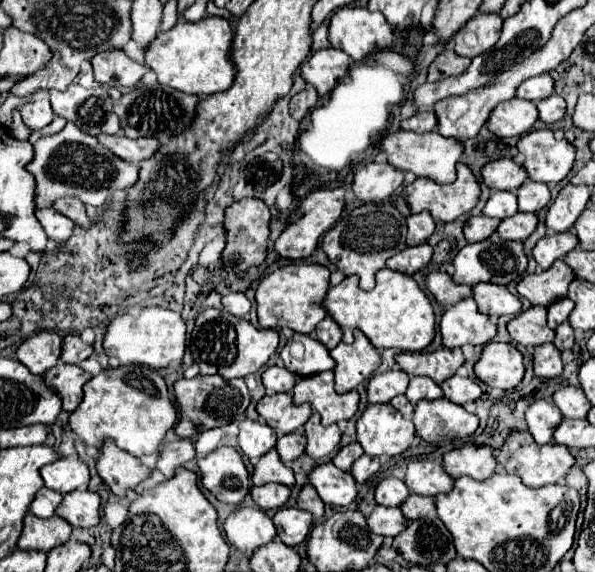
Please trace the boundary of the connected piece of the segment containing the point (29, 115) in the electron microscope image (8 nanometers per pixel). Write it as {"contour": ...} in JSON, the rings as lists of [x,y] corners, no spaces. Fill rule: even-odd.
{"contour":[[[38,98],[38,100],[32,100],[32,102],[24,104],[20,108],[20,114],[22,114],[24,124],[30,130],[38,130],[38,128],[50,124],[52,118],[54,118],[54,112],[50,108],[50,100],[48,98]]]}

